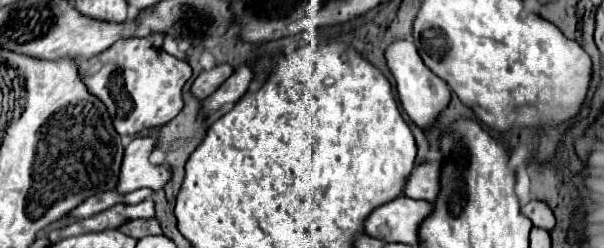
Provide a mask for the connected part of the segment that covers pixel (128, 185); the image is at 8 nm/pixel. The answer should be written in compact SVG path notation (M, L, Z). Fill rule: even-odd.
M136 137L124 153L124 163L120 171L120 183L116 191L130 193L140 187L148 187L152 191L164 189L166 181L172 177L172 169L166 165L152 165L148 161L150 153L156 147L156 139L152 137Z

